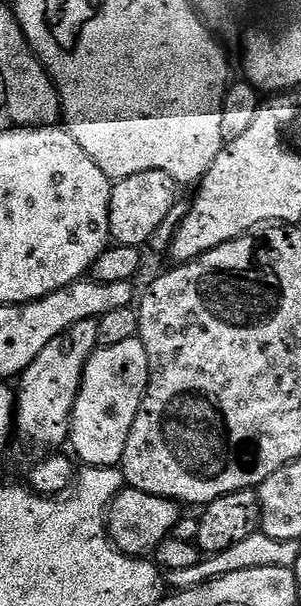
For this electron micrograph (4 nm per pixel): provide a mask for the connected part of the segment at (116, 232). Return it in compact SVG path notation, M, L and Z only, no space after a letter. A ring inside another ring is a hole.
M147 170L118 180L113 186L111 208L108 210L110 240L118 247L142 248L179 203L179 191L179 185L165 170Z

